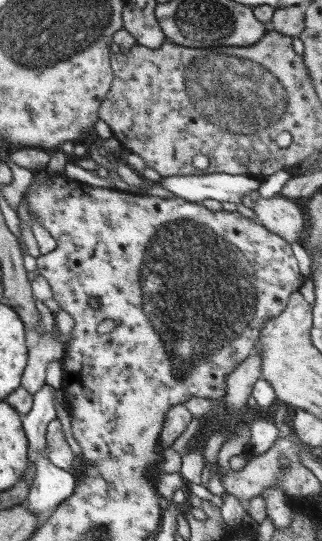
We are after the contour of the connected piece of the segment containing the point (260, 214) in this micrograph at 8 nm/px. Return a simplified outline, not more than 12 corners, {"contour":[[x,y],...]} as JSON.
{"contour":[[282,195],[248,202],[256,221],[288,243],[300,243],[306,219]]}

